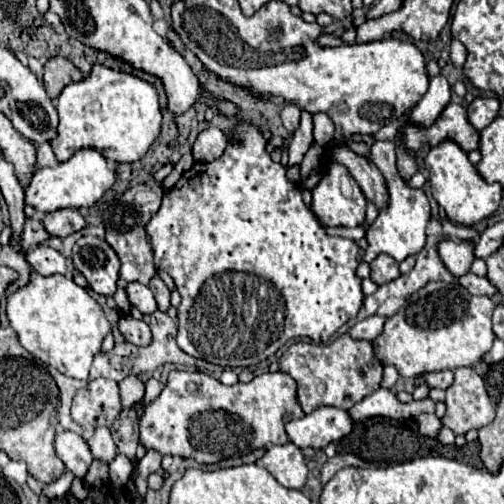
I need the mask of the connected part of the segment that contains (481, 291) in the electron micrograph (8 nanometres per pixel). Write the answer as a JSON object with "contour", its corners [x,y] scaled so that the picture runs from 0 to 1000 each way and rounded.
{"contour":[[[925,542],[921,550],[909,554],[909,562],[917,569],[925,569],[937,585],[964,585],[964,589],[976,589],[984,581],[984,569],[964,554],[964,550],[948,550],[940,542]]]}

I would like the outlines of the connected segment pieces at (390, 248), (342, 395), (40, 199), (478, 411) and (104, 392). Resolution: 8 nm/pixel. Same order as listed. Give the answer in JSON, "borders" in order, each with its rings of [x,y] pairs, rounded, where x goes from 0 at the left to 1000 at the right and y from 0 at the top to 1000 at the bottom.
{"borders":[[[[746,280],[738,288],[738,304],[734,315],[742,319],[742,327],[754,335],[754,343],[762,347],[766,363],[770,363],[770,407],[762,419],[754,419],[754,427],[746,431],[746,438],[726,454],[726,474],[730,474],[730,494],[722,502],[722,518],[742,518],[754,502],[766,502],[774,510],[782,510],[790,522],[802,518],[810,506],[825,506],[829,498],[837,498],[841,482],[845,482],[845,446],[853,438],[853,403],[841,387],[841,379],[833,375],[817,375],[810,371],[790,335],[786,335],[786,288],[782,280]]],[[[690,661],[675,665],[659,681],[607,681],[607,677],[587,677],[571,688],[571,696],[556,708],[556,736],[571,740],[579,752],[591,760],[591,796],[603,812],[603,819],[619,819],[631,808],[675,808],[675,812],[694,812],[706,804],[718,788],[742,780],[754,768],[758,752],[758,720],[746,712],[738,681],[734,677],[706,677]]],[[[159,296],[135,319],[115,323],[111,331],[75,335],[60,355],[60,367],[48,375],[48,403],[83,423],[99,423],[123,411],[183,411],[226,367],[226,359],[226,339],[190,296]]],[[[913,728],[901,744],[901,760],[885,772],[885,823],[877,827],[877,843],[905,863],[921,863],[933,851],[952,851],[976,839],[984,808],[944,732]]],[[[198,748],[175,756],[175,764],[159,772],[143,796],[143,831],[167,855],[183,855],[190,847],[218,847],[222,835],[238,823],[238,815],[238,776],[234,760],[222,752]]]]}

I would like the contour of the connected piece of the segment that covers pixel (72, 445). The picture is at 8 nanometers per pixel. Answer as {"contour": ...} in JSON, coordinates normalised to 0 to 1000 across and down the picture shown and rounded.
{"contour":[[[143,855],[111,859],[111,903],[127,915],[131,931],[147,938],[147,946],[167,950],[183,919],[183,903],[171,875],[159,863]]]}

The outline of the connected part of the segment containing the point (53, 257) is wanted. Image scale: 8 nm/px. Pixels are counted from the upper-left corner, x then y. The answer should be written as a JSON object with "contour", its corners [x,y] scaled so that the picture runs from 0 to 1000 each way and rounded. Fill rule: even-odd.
{"contour":[[[75,486],[71,494],[56,498],[52,506],[56,522],[63,526],[63,534],[79,546],[107,546],[107,542],[131,542],[135,526],[127,518],[127,510],[103,494],[103,490],[91,490],[91,486]]]}

